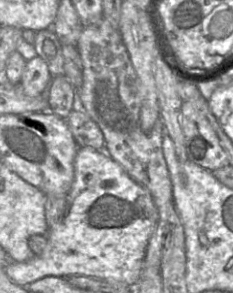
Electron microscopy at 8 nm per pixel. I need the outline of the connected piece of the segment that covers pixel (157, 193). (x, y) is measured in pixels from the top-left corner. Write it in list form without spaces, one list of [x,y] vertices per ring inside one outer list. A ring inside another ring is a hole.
[[[104,18],[93,25],[84,26],[76,48],[79,51],[83,65],[83,83],[81,87],[76,90],[84,110],[93,121],[97,123],[103,133],[105,139],[104,150],[114,161],[118,162],[124,168],[132,180],[150,192],[157,208],[158,220],[147,246],[144,267],[157,269],[159,273],[161,272],[164,240],[167,235],[167,221],[172,214],[177,213],[173,202],[172,184],[162,149],[164,133],[163,121],[158,120],[150,131],[144,131],[141,128],[141,93],[139,91],[139,80],[118,29],[114,28]]]

